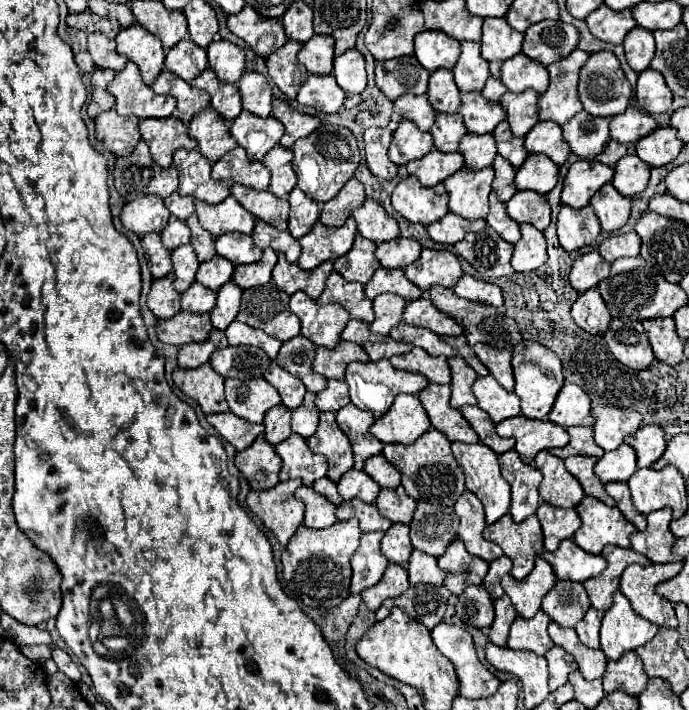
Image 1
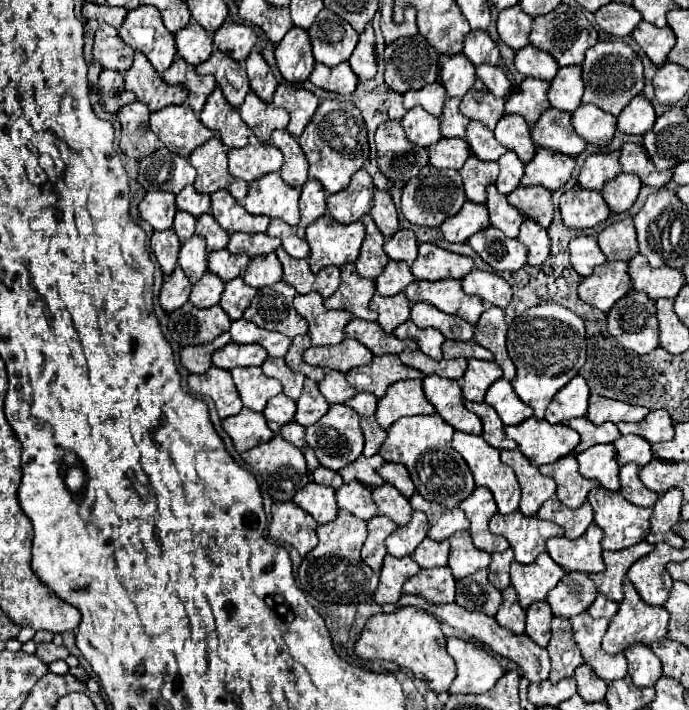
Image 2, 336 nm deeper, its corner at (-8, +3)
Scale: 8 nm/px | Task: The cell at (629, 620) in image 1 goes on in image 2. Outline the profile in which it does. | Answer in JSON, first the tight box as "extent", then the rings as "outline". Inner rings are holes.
{"extent":[602,578,668,654],"outline":[[[626,578],[624,580],[624,600],[620,602],[620,608],[618,608],[616,616],[610,620],[610,626],[608,626],[608,630],[602,638],[602,648],[608,654],[618,654],[618,652],[624,652],[626,648],[630,648],[632,644],[650,646],[652,642],[664,638],[666,630],[668,630],[668,612],[660,606],[646,604],[640,598],[640,594],[636,592],[636,588],[632,586],[632,582]]]}

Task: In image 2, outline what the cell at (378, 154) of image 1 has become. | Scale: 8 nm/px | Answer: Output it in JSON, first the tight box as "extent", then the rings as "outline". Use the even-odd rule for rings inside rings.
{"extent":[376,120,428,182],"outline":[[[396,120],[380,124],[376,130],[378,166],[392,182],[408,182],[428,164],[428,152],[406,140],[404,128]]]}

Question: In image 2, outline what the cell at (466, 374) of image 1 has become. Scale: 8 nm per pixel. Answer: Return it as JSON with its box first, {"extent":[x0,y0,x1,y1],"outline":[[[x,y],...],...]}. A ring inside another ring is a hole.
{"extent":[460,360,502,402],"outline":[[[468,360],[468,368],[460,380],[462,384],[462,396],[472,402],[484,402],[486,390],[502,378],[502,370],[496,362],[486,362],[486,360]]]}

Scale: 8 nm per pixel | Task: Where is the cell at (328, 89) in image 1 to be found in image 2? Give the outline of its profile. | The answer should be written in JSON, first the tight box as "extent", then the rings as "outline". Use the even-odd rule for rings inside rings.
{"extent":[310,62,358,96],"outline":[[[342,62],[334,68],[328,68],[324,64],[316,64],[314,72],[310,74],[310,82],[322,90],[340,94],[340,96],[348,96],[356,90],[358,86],[358,78],[352,72],[352,68],[348,66],[348,62]]]}

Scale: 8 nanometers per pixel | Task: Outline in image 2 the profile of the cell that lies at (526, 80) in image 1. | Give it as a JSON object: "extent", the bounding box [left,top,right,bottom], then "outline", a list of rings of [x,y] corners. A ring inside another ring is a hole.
{"extent":[516,46,558,80],"outline":[[[526,46],[522,50],[516,52],[516,70],[524,76],[532,76],[538,80],[552,80],[558,72],[558,64],[552,56],[548,56],[548,52],[538,50],[534,46]]]}

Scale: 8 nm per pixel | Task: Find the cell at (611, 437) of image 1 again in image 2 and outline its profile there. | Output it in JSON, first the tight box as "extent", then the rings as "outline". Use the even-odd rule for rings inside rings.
{"extent":[588,394,650,426],"outline":[[[598,394],[590,396],[590,406],[588,406],[588,420],[596,426],[604,424],[604,422],[640,422],[644,420],[644,416],[650,410],[644,406],[632,406],[632,404],[624,404],[618,400],[610,400]]]}

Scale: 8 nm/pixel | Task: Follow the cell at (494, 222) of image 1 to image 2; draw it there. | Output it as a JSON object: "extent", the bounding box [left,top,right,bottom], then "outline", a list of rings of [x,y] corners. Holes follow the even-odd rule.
{"extent":[486,184,524,238],"outline":[[[492,184],[488,186],[488,200],[486,208],[490,212],[490,222],[494,228],[500,228],[508,238],[516,238],[520,224],[524,222],[524,216],[508,204],[506,196],[498,192],[498,188]]]}

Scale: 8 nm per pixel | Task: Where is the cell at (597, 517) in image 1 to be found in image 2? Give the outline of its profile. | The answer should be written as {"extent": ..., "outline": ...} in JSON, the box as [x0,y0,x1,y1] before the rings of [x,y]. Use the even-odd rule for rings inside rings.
{"extent":[588,486,652,550],"outline":[[[602,486],[590,490],[588,502],[594,510],[594,522],[604,530],[604,550],[622,550],[646,538],[652,508],[634,506],[620,492]]]}

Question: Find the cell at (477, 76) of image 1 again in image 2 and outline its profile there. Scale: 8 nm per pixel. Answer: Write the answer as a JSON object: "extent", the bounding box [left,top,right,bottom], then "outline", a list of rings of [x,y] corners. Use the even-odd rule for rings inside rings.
{"extent":[464,30,498,66],"outline":[[[472,30],[466,40],[464,40],[464,56],[474,64],[490,64],[496,66],[498,64],[498,46],[494,44],[494,40],[488,36],[486,30]]]}

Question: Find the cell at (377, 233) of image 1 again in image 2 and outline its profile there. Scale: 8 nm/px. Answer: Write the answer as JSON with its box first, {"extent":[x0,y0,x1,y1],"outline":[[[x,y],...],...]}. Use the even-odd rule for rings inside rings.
{"extent":[370,190,398,238],"outline":[[[384,190],[374,192],[374,206],[370,210],[370,216],[386,238],[398,232],[398,214],[396,214],[396,206],[388,192]]]}

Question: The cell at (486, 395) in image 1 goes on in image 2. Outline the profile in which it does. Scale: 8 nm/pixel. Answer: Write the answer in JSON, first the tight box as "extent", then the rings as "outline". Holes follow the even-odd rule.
{"extent":[486,378,532,426],"outline":[[[500,378],[496,380],[488,392],[486,392],[486,404],[490,404],[498,416],[502,418],[502,422],[508,426],[508,424],[520,424],[524,422],[526,418],[532,416],[532,408],[528,408],[514,392],[512,384],[506,380],[506,378]]]}

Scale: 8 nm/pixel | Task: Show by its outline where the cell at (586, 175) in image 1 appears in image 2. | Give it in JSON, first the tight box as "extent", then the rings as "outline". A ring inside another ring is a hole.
{"extent":[578,152,620,190],"outline":[[[606,152],[606,154],[592,154],[586,158],[580,176],[578,176],[578,184],[586,190],[602,190],[606,182],[610,182],[612,178],[620,176],[620,164],[618,164],[620,152]]]}

